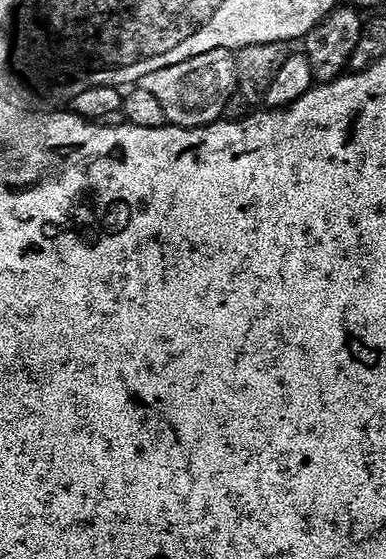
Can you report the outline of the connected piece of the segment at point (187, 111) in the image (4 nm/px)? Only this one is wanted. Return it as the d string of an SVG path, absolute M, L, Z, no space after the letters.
M215 49L211 53L203 53L199 57L191 57L182 63L157 65L154 71L143 75L143 85L147 93L152 93L163 105L163 113L167 113L169 123L174 127L206 127L218 122L223 116L227 101L237 92L237 57L232 51Z

